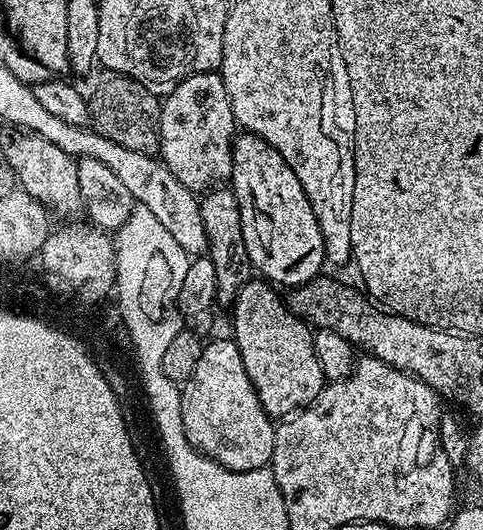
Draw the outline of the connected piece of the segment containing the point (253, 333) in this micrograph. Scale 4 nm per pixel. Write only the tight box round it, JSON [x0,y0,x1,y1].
[230,277,326,417]

